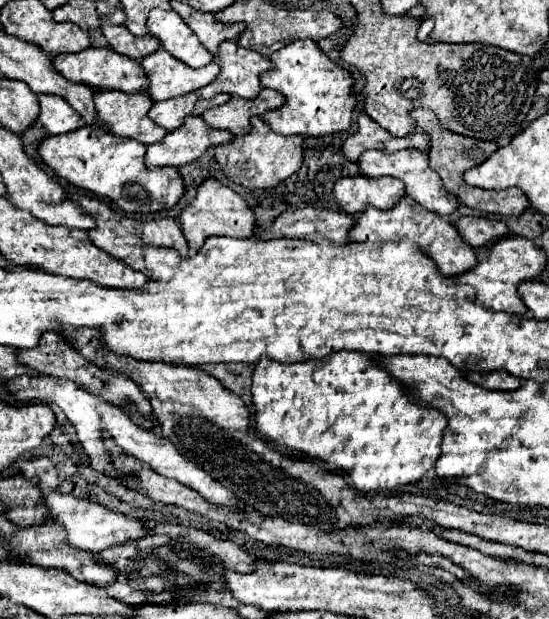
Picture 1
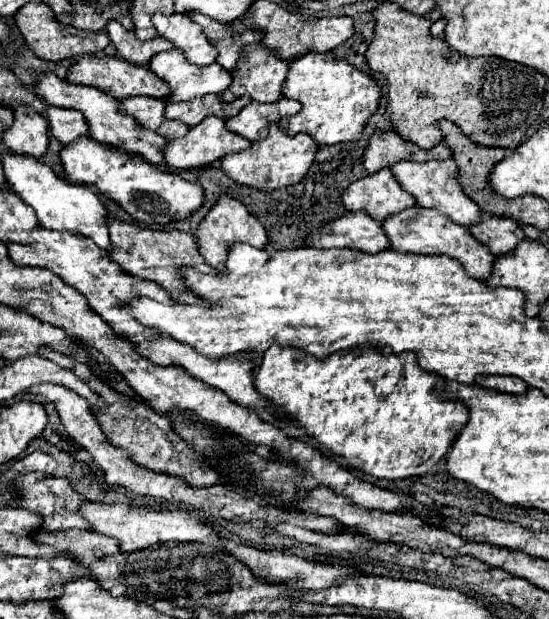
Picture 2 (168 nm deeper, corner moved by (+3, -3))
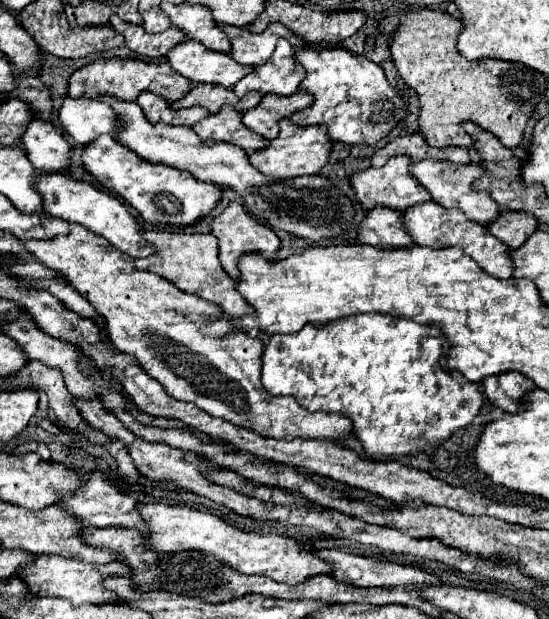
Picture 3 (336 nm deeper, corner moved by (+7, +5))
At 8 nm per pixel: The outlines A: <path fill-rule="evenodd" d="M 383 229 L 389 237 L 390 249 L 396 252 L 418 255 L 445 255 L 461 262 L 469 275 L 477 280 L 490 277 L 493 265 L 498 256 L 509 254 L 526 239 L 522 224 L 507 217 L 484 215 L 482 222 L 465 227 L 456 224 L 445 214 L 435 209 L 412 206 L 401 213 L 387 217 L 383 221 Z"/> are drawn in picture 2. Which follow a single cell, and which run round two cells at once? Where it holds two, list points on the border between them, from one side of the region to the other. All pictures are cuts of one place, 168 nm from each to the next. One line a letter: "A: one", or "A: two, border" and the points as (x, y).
A: two, border (468, 227), (469, 231), (497, 256)

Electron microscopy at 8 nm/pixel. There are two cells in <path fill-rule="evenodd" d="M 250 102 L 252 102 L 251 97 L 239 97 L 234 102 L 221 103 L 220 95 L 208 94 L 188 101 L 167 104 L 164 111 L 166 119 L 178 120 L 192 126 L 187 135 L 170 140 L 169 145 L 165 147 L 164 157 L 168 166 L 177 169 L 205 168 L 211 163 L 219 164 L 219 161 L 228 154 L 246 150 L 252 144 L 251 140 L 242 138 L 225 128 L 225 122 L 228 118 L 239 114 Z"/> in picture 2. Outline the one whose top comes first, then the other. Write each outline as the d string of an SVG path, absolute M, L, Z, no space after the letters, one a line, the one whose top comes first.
M208 94L208 96L192 98L188 101L173 102L165 107L165 118L178 120L185 125L195 127L207 116L215 115L228 120L239 114L244 106L252 102L251 97L239 97L231 103L221 103L220 95Z
M207 116L201 123L191 127L191 130L188 130L188 134L184 137L170 140L164 152L168 166L177 169L205 168L211 163L219 164L219 161L228 154L246 150L252 144L251 140L242 138L239 134L225 128L225 122L226 120L219 118L219 116Z

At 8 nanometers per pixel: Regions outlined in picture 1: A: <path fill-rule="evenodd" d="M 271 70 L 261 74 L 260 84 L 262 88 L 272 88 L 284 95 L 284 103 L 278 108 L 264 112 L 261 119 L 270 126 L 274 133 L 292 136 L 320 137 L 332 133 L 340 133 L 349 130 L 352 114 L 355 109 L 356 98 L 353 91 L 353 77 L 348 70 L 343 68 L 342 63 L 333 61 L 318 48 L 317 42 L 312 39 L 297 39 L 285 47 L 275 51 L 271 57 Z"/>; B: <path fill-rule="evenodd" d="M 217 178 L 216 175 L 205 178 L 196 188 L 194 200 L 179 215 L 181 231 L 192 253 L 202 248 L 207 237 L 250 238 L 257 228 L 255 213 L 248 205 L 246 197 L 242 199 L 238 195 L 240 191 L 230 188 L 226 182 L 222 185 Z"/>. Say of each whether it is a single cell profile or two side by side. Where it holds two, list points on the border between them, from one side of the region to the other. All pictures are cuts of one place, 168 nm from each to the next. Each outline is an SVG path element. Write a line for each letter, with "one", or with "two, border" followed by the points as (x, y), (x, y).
A: one
B: one

